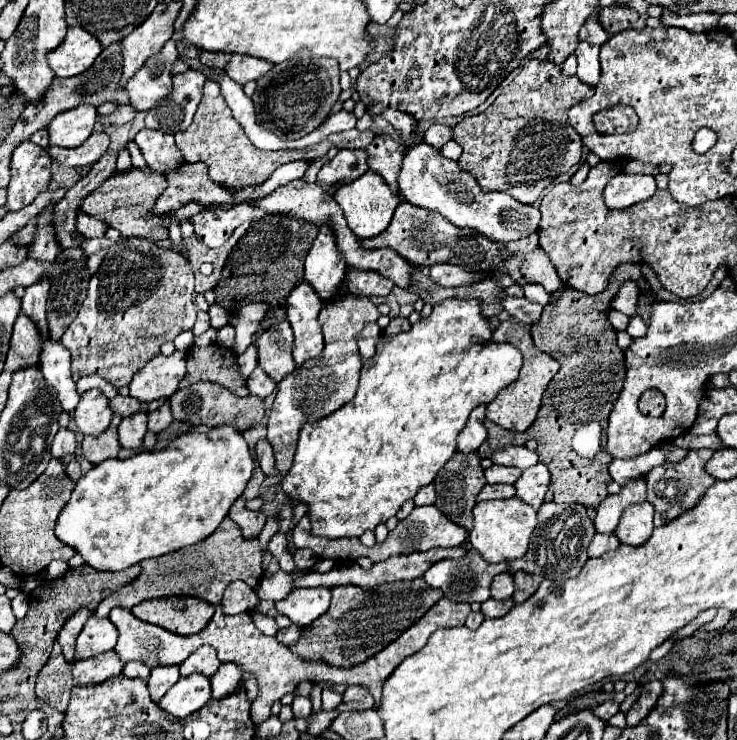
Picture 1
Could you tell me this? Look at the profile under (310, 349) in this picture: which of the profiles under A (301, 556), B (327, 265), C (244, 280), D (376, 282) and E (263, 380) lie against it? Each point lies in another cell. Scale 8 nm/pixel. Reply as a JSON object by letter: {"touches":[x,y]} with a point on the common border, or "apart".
{"A":"apart","B":{"touches":[314,291]},"C":{"touches":[288,296]},"D":"apart","E":"apart"}

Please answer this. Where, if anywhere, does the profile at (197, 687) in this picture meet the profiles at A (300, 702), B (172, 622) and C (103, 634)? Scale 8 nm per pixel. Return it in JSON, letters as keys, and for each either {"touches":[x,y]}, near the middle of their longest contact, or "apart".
{"A":"apart","B":"apart","C":"apart"}

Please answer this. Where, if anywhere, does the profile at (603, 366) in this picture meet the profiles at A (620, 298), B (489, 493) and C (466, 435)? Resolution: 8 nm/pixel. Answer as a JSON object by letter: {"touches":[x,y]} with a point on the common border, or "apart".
{"A":{"touches":[620,285]},"B":"apart","C":{"touches":[485,428]}}

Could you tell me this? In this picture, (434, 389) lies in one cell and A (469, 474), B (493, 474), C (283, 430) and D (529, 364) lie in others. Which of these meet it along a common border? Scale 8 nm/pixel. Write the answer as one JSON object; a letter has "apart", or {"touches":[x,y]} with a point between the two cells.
{"A":{"touches":[443,465]},"B":"apart","C":{"touches":[324,416]},"D":{"touches":[520,366]}}

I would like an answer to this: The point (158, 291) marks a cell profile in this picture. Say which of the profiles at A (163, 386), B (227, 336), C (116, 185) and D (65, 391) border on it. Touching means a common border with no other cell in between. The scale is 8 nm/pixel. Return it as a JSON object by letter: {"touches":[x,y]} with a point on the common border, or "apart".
{"A":{"touches":[142,367]},"B":"apart","C":{"touches":[141,236]},"D":{"touches":[70,360]}}

